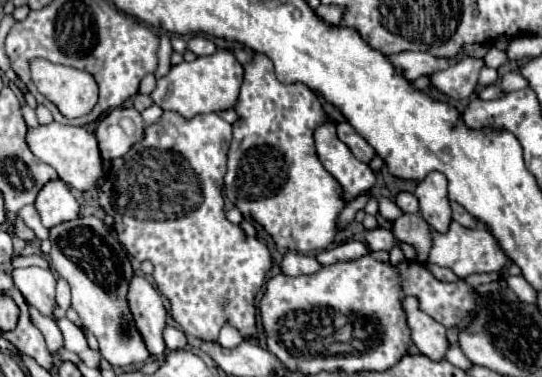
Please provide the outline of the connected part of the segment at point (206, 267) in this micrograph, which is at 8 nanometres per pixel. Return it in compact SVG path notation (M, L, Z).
M164 112L160 122L154 126L146 128L146 136L142 142L138 142L136 146L132 146L132 150L122 156L116 158L112 162L112 166L106 172L104 182L98 186L98 204L106 210L106 214L114 216L114 230L118 234L118 240L124 244L124 248L128 250L128 254L132 258L136 258L138 262L142 260L150 260L154 264L154 282L158 286L158 290L170 300L172 306L172 318L182 326L182 330L188 336L196 336L200 340L218 340L218 332L224 326L224 322L230 322L234 328L240 330L240 334L246 340L254 340L256 334L256 306L254 306L254 296L256 292L264 286L266 282L266 272L272 268L272 256L266 248L264 242L260 242L258 238L246 238L246 234L240 230L240 226L230 224L224 216L224 202L222 202L222 184L224 184L224 174L226 174L226 158L228 158L228 148L230 148L230 140L232 140L232 126L218 114L200 114L194 116L192 120L186 120L184 116L180 116L178 112Z

